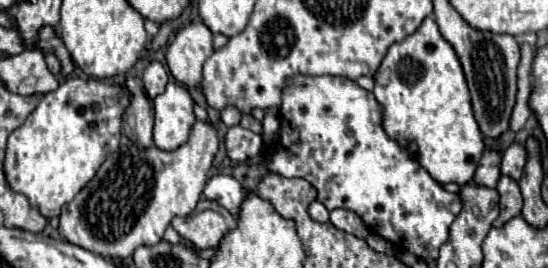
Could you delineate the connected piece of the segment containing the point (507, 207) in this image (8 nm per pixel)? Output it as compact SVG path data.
M501 175L499 183L497 183L497 191L501 195L501 201L499 201L501 213L493 221L493 227L505 225L511 217L517 217L521 213L521 207L523 207L523 197L521 197L521 191L519 191L519 185L511 177Z

